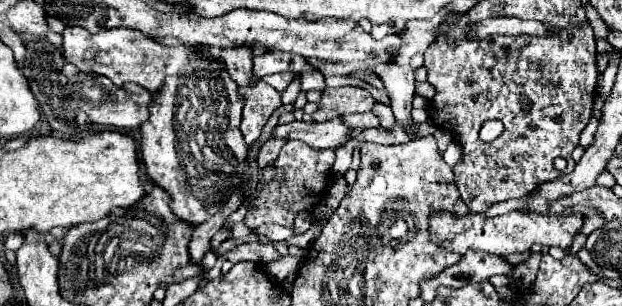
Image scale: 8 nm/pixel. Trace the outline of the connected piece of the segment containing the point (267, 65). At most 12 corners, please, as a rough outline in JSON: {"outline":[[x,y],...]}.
{"outline":[[271,51],[255,58],[255,78],[297,72],[286,56]]}

